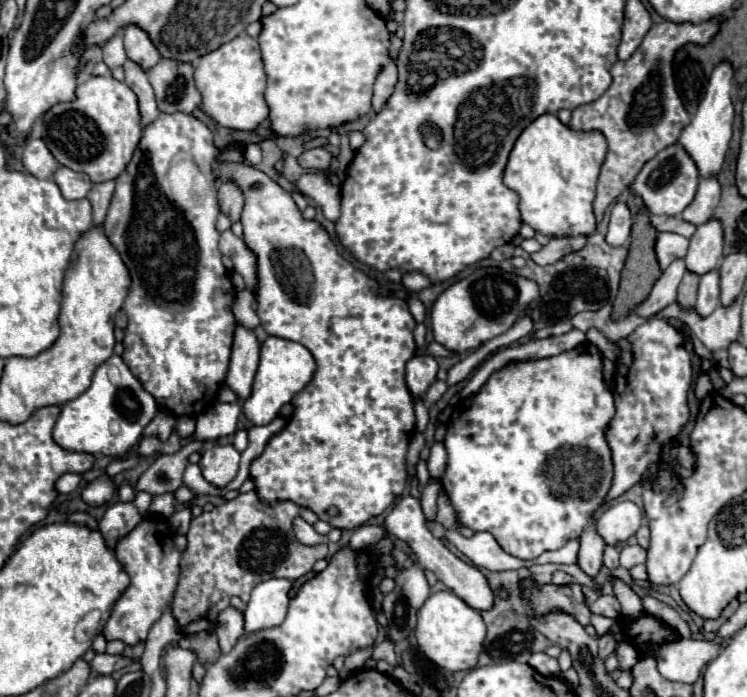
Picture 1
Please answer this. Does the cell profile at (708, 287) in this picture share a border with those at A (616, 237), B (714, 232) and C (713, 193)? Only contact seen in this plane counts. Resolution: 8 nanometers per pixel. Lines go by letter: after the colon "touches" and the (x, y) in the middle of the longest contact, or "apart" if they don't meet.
A: apart
B: touches (708, 272)
C: apart

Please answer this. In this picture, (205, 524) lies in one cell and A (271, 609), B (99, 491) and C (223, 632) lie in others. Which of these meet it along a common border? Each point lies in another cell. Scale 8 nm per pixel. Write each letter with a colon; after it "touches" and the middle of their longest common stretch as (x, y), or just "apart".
A: touches (267, 580)
B: apart
C: touches (218, 614)

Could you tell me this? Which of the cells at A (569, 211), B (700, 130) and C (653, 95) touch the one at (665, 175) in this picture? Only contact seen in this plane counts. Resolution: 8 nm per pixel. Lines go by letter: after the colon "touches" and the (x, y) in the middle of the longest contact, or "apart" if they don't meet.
A: apart
B: touches (690, 158)
C: touches (649, 160)

